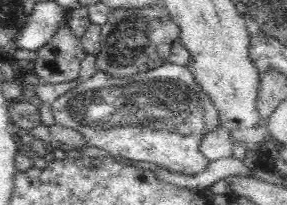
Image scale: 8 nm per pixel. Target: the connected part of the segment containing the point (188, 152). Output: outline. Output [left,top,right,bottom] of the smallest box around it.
[52,61,220,175]

